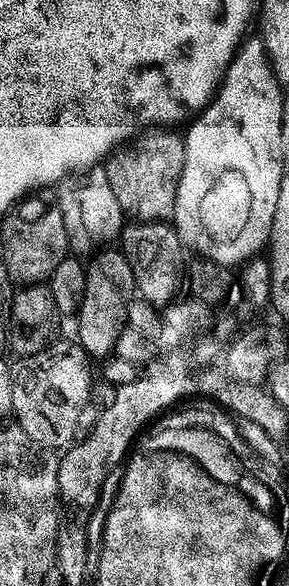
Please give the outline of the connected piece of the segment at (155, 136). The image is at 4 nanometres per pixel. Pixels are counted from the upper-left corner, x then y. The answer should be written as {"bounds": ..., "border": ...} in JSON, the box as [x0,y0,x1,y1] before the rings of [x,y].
{"bounds":[102,129,184,221],"border":[[[148,129],[137,134],[127,145],[112,152],[102,170],[114,189],[118,205],[129,212],[136,211],[140,203],[139,218],[144,221],[164,221],[172,214],[176,199],[176,181],[184,163],[184,140],[172,129]]]}

